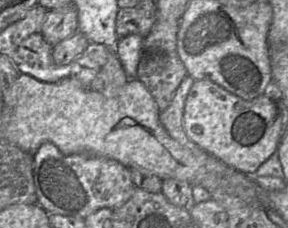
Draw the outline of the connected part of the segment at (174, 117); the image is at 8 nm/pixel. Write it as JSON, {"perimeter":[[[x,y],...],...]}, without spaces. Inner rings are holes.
{"perimeter":[[[187,75],[178,86],[170,105],[159,113],[159,121],[167,133],[183,146],[193,148],[195,145],[188,139],[183,129],[183,111],[186,97],[195,82]]]}

